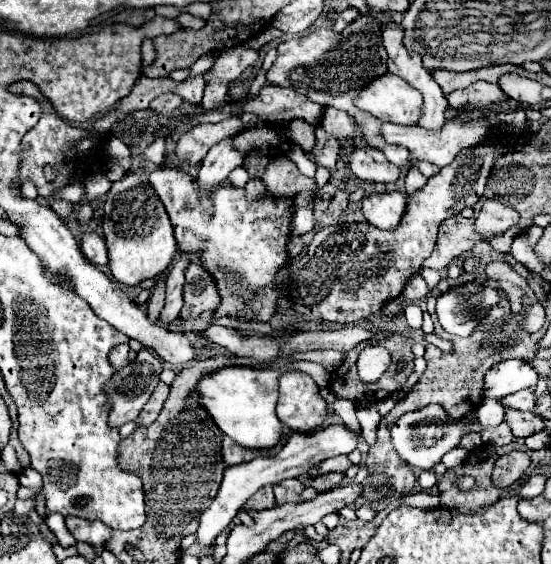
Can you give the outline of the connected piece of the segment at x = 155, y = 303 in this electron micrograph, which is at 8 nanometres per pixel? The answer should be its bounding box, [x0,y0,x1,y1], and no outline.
[147,277,165,323]

